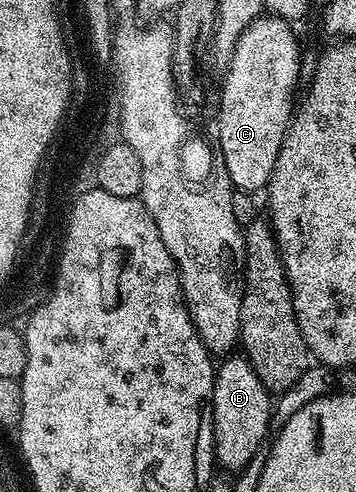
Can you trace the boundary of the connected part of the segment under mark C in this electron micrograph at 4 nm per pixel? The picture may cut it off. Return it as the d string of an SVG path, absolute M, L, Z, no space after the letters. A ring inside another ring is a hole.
M261 16L255 18L250 24L250 28L246 28L242 32L242 36L236 41L236 47L232 53L232 57L226 63L228 72L224 78L224 91L220 94L220 150L218 146L218 154L222 159L222 165L228 170L228 178L231 180L233 187L240 192L257 192L263 191L267 187L270 176L274 172L274 160L278 160L278 152L282 148L282 140L288 132L288 124L292 120L294 113L294 102L292 106L292 97L295 96L296 81L301 81L300 65L302 54L300 54L300 46L296 43L296 34L289 23L283 22L281 18L273 18L271 16Z

